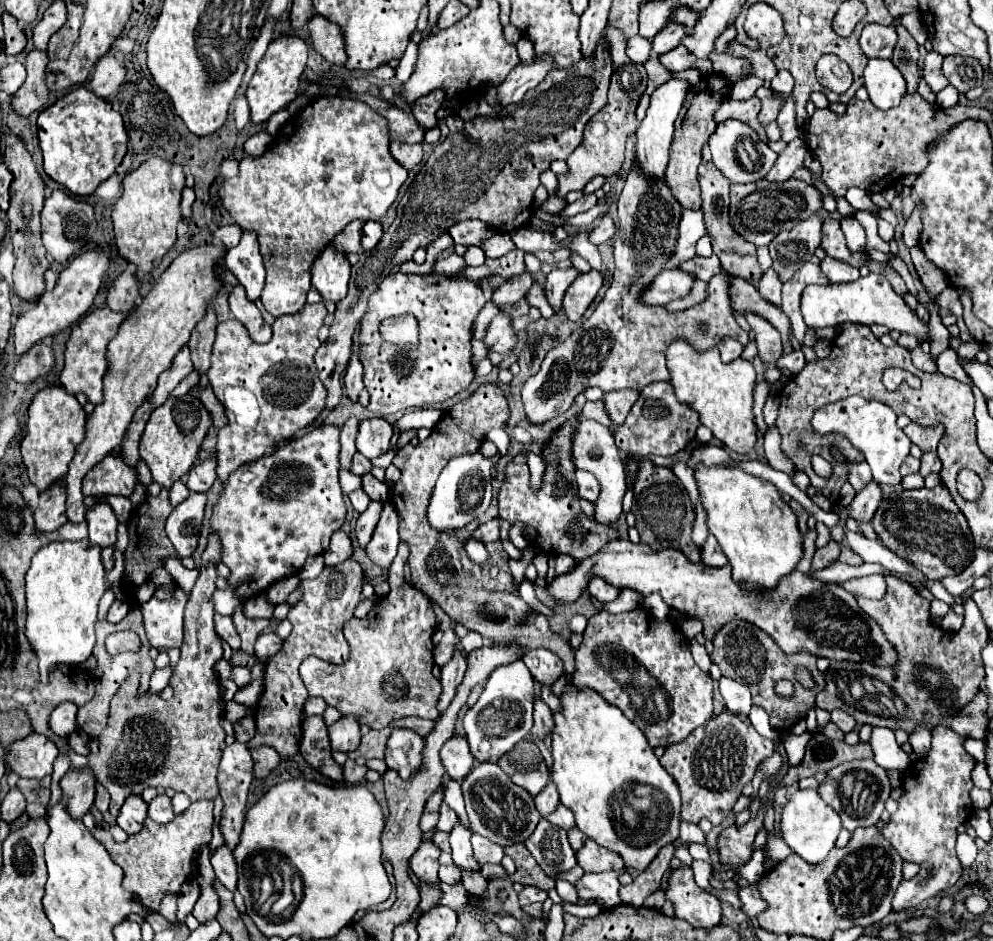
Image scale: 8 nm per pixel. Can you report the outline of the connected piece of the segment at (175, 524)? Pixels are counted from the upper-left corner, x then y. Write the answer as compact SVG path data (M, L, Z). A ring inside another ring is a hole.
M191 492L187 500L183 500L167 518L167 538L175 546L178 556L183 559L190 557L199 540L199 524L203 522L207 496Z

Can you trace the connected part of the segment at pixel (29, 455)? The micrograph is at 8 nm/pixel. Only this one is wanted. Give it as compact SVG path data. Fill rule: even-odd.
M49 386L39 390L29 404L29 420L27 432L21 440L21 456L29 472L29 480L39 492L47 490L47 486L67 476L67 466L73 460L75 448L85 438L85 420L87 414L83 406L61 386Z

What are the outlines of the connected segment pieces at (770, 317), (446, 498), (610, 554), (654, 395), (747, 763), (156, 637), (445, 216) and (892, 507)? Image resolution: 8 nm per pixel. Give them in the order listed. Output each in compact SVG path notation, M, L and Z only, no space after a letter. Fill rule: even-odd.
M731 278L729 298L731 298L731 310L735 314L751 312L751 314L765 318L767 322L771 322L779 330L784 353L790 353L794 350L788 339L791 322L787 318L787 314L779 306L767 302L751 282L747 282L743 278Z
M481 452L453 456L447 462L447 466L439 474L427 512L429 522L431 526L435 526L435 530L459 530L487 510L491 502L491 470L497 462L499 456L485 458Z
M615 540L599 550L599 554L581 560L567 574L557 576L547 586L547 592L555 600L573 602L587 590L587 578L591 578L591 574L603 576L617 588L633 588L643 596L659 592L671 608L683 612L687 618L701 620L703 636L707 640L713 640L715 632L727 622L739 618L765 630L785 654L809 652L817 658L877 662L881 666L893 666L897 662L893 646L887 638L883 638L877 622L859 608L853 594L837 582L821 582L799 570L789 574L787 582L783 582L775 594L767 594L767 598L743 598L743 594L739 594L739 584L731 576L729 564L721 568L707 566L703 562L693 564L673 548L653 550L645 544Z
M653 382L641 390L641 396L631 408L625 424L615 428L615 442L625 454L673 456L695 438L697 426L699 416L695 410L677 400L673 386L669 382Z
M723 712L683 742L667 746L659 760L681 790L681 820L697 824L705 816L711 824L721 824L731 814L737 798L741 796L741 788L753 780L759 762L771 754L771 740L759 736L753 726L743 722L743 716Z
M177 584L159 586L155 596L143 604L143 622L151 646L181 648L185 604L187 594Z
M607 28L603 30L593 56L583 56L567 70L551 70L539 86L525 94L521 104L501 108L497 118L481 116L469 120L469 126L465 124L467 134L451 132L445 142L435 146L427 164L407 188L391 228L373 250L359 254L357 264L351 266L349 294L337 302L329 336L315 354L319 380L327 388L327 404L311 426L299 430L285 442L319 428L329 412L341 402L341 376L347 368L347 356L351 356L351 336L359 328L367 310L369 294L375 292L375 286L379 286L391 268L411 260L417 248L427 248L439 234L443 234L443 230L447 230L447 226L453 226L463 218L479 218L489 226L495 226L495 230L503 230L505 226L505 232L513 232L529 222L533 192L541 184L539 174L549 170L553 160L567 160L567 156L581 144L585 124L607 102L613 62L605 34ZM515 170L523 170L525 178L517 178Z
M945 484L933 490L921 488L899 492L881 502L873 520L881 520L881 542L907 560L907 564L921 570L929 580L959 574L973 562L975 544L971 530Z

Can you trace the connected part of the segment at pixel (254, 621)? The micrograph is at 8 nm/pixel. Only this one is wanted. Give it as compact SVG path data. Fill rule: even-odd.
M239 604L233 612L233 622L235 622L235 628L241 636L241 650L247 652L247 654L253 654L253 644L257 640L257 636L267 628L269 620L259 620L259 618L247 618L243 614L243 606Z

